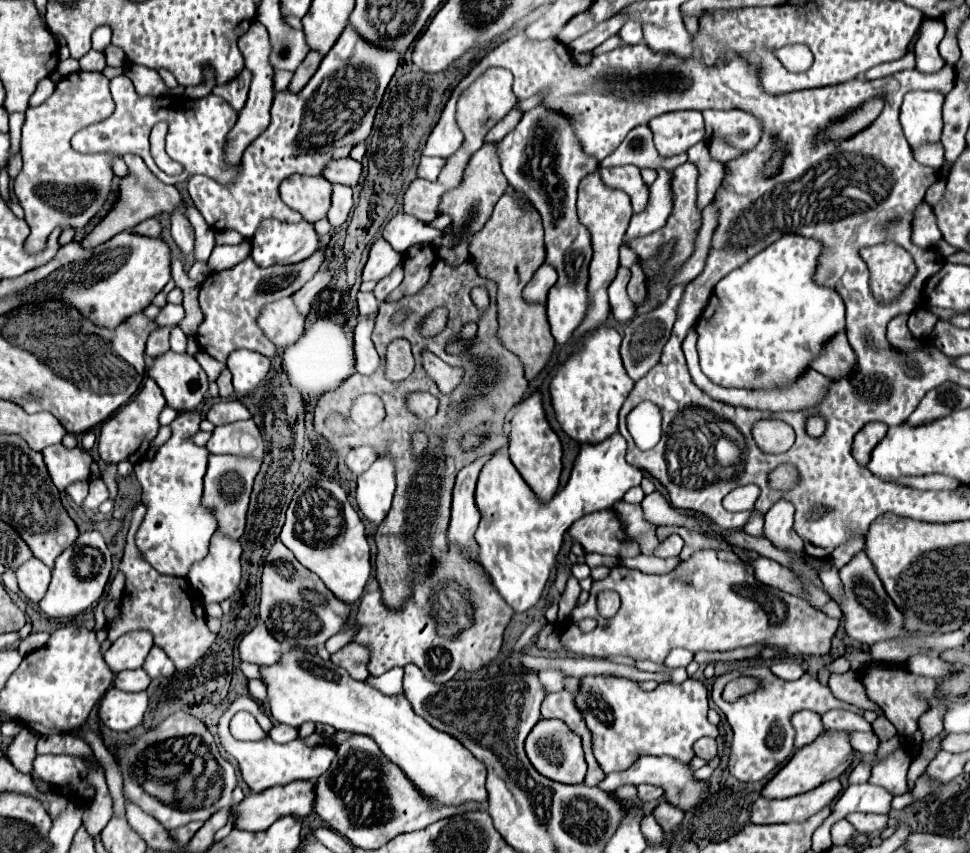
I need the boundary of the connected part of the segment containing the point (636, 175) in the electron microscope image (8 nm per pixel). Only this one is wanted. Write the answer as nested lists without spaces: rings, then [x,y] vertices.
[[[614,166],[614,168],[598,168],[600,178],[610,188],[620,188],[632,198],[634,214],[642,212],[648,202],[648,186],[640,176],[640,168],[636,166]]]

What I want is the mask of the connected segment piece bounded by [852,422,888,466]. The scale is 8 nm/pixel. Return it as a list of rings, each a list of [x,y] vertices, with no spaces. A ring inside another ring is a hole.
[[[870,422],[868,426],[864,426],[856,436],[854,436],[854,444],[852,444],[852,456],[856,458],[858,464],[866,466],[870,460],[870,452],[874,450],[874,446],[886,436],[888,426],[884,422]]]

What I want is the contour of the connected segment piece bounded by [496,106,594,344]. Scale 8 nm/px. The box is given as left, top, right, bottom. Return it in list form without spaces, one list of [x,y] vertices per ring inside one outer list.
[[[536,106],[522,114],[518,126],[496,144],[500,166],[512,188],[526,194],[542,216],[546,232],[546,262],[558,272],[556,284],[548,292],[546,316],[552,336],[558,344],[566,344],[572,332],[586,316],[588,308],[588,264],[592,258],[592,240],[588,228],[578,222],[576,196],[582,176],[594,172],[594,158],[588,158],[572,128],[570,120],[544,106]]]

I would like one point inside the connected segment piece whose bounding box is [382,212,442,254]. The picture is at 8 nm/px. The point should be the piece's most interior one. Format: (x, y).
(402, 231)

